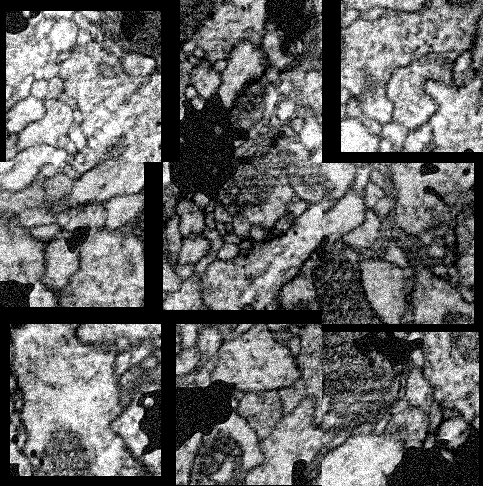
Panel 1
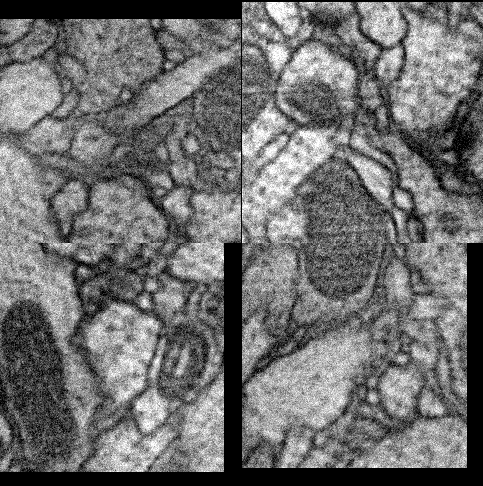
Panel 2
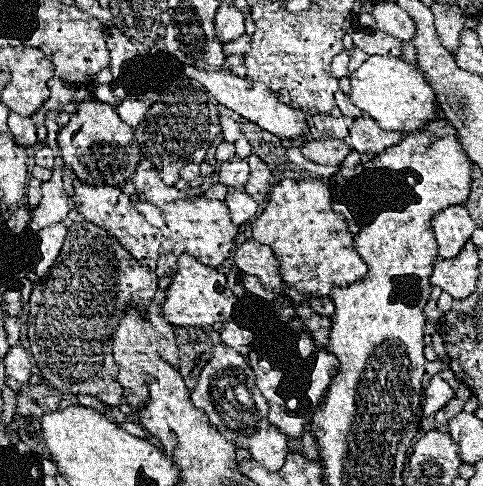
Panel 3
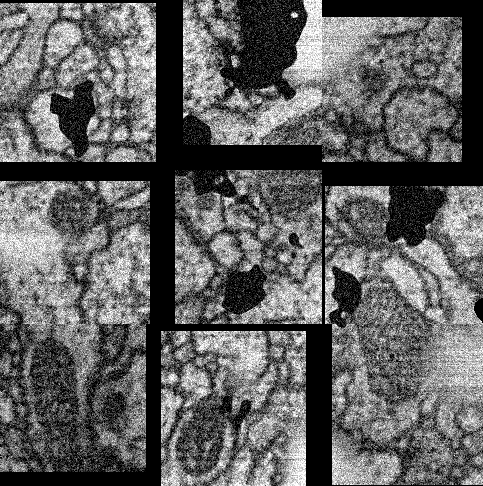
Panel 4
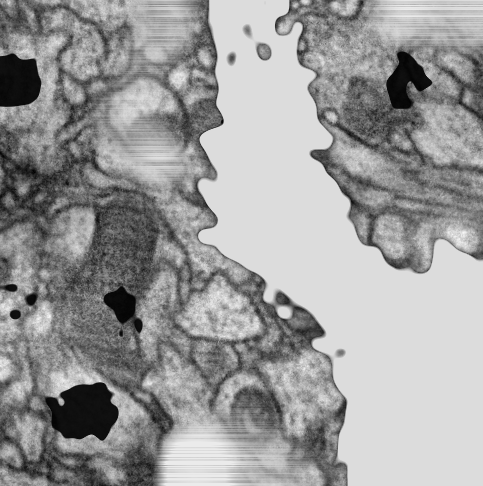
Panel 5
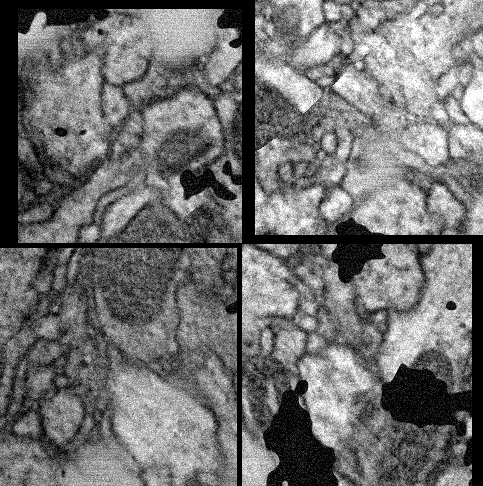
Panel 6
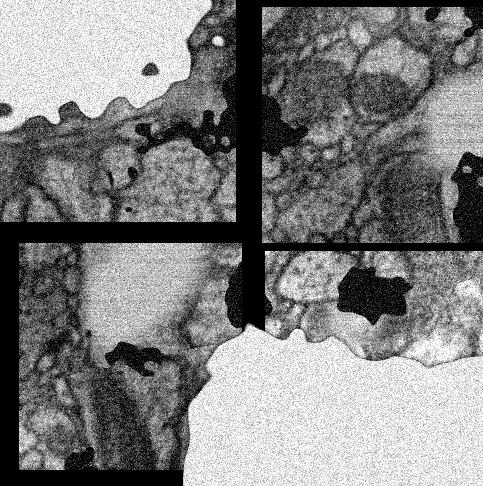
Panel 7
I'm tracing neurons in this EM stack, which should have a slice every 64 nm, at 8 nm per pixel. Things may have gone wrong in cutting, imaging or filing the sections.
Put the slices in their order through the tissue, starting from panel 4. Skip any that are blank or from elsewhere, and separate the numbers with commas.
4, 6, 2, 3, 1, 5, 7

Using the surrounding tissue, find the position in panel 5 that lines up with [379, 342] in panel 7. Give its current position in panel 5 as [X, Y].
[129, 370]

